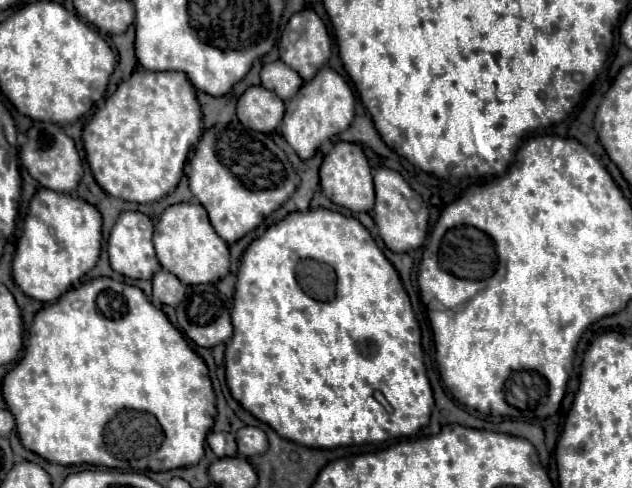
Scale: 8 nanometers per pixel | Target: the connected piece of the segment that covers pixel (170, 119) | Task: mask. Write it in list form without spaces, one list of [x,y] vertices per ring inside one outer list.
[[[139,66],[131,78],[119,82],[117,90],[105,100],[105,104],[95,110],[91,122],[83,128],[83,144],[91,172],[107,194],[129,202],[149,204],[175,190],[183,176],[187,154],[193,144],[197,144],[201,134],[201,106],[197,102],[195,86],[189,82],[189,78],[183,72],[149,72]]]

